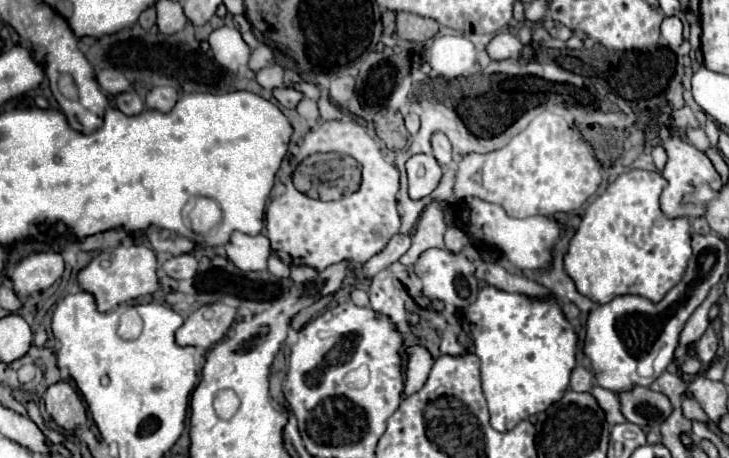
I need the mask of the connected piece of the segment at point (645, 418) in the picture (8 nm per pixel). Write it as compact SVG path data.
M631 388L629 392L619 392L621 414L625 420L641 426L643 430L657 430L659 424L671 414L671 402L665 394L653 392L651 388Z

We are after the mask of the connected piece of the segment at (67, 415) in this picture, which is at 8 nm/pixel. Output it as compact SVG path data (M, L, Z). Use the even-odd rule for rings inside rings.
M57 382L49 386L49 390L43 396L49 416L57 426L63 430L75 430L79 426L85 426L87 412L85 406L75 392L75 388L67 382Z

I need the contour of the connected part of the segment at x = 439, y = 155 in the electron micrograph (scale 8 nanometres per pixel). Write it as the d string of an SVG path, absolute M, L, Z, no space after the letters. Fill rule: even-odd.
M435 132L431 136L431 146L433 146L433 156L437 158L437 162L443 166L443 164L449 164L453 160L453 150L451 150L451 144L447 140L445 134L441 132Z

